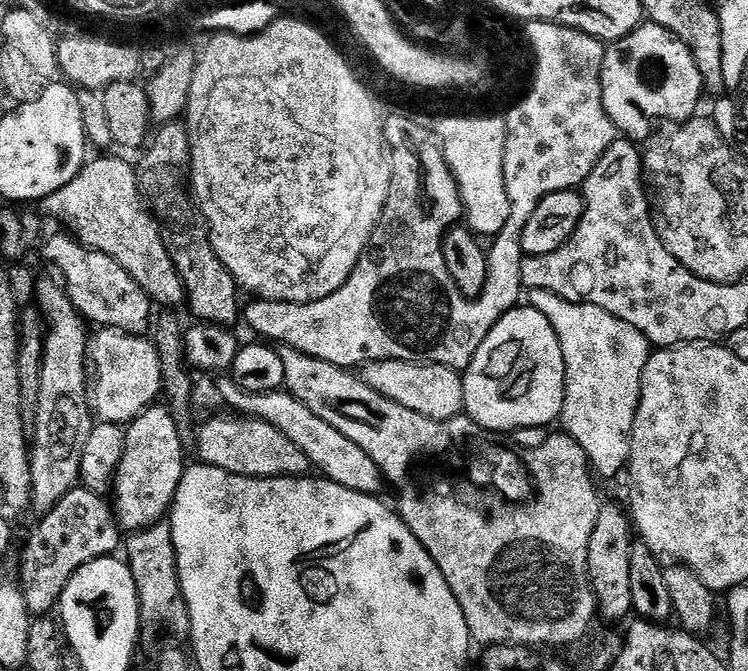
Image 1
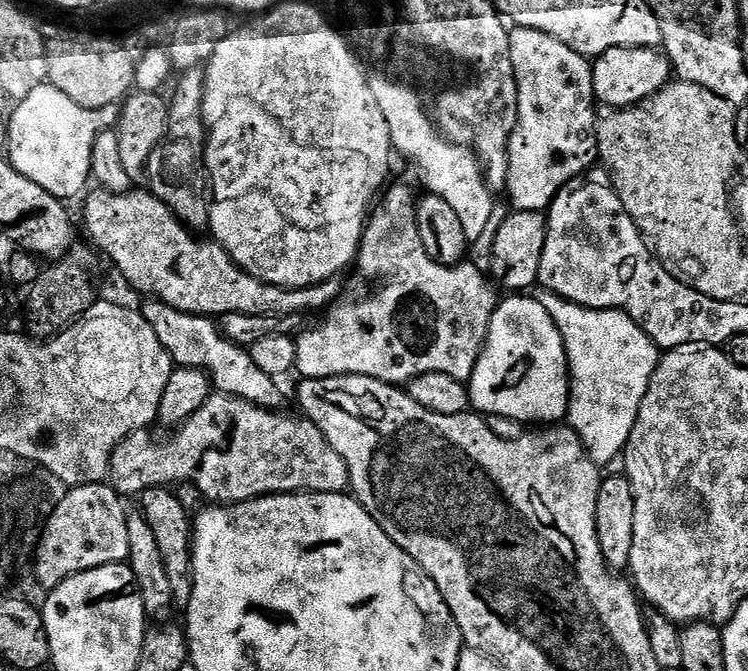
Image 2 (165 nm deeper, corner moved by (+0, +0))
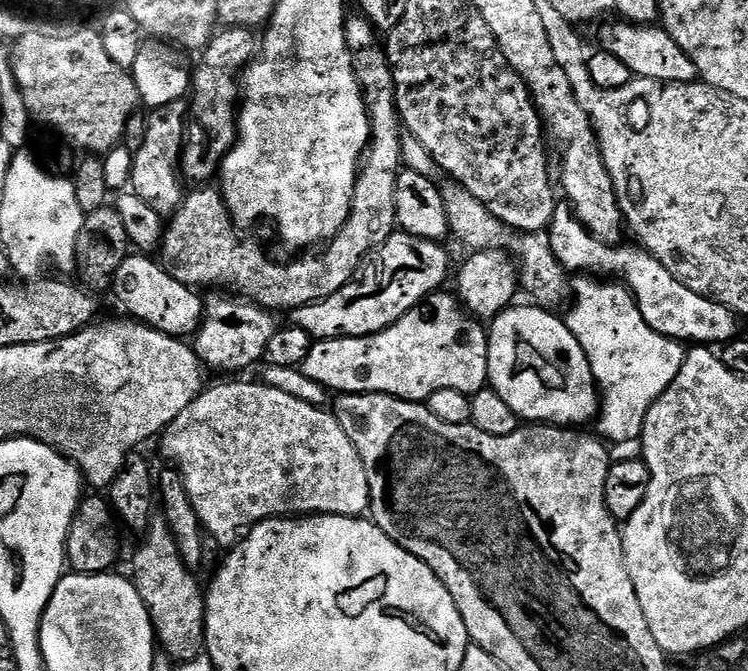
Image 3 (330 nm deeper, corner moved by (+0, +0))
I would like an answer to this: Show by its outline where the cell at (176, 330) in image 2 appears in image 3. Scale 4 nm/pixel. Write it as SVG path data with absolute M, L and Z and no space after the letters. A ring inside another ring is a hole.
M129 254L118 267L117 273L114 274L110 292L116 295L117 302L128 311L125 313L131 319L138 320L141 324L147 324L148 327L167 336L191 337L199 329L200 321L204 318L204 300L201 293L189 285L178 282L178 278L174 278L163 263L156 261L155 264L152 259L153 257L148 254Z

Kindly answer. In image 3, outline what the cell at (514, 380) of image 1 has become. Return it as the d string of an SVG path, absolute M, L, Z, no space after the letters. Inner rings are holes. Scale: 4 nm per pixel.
M539 306L507 308L491 321L488 334L488 384L524 422L588 426L600 411L600 393L590 362L567 323Z

